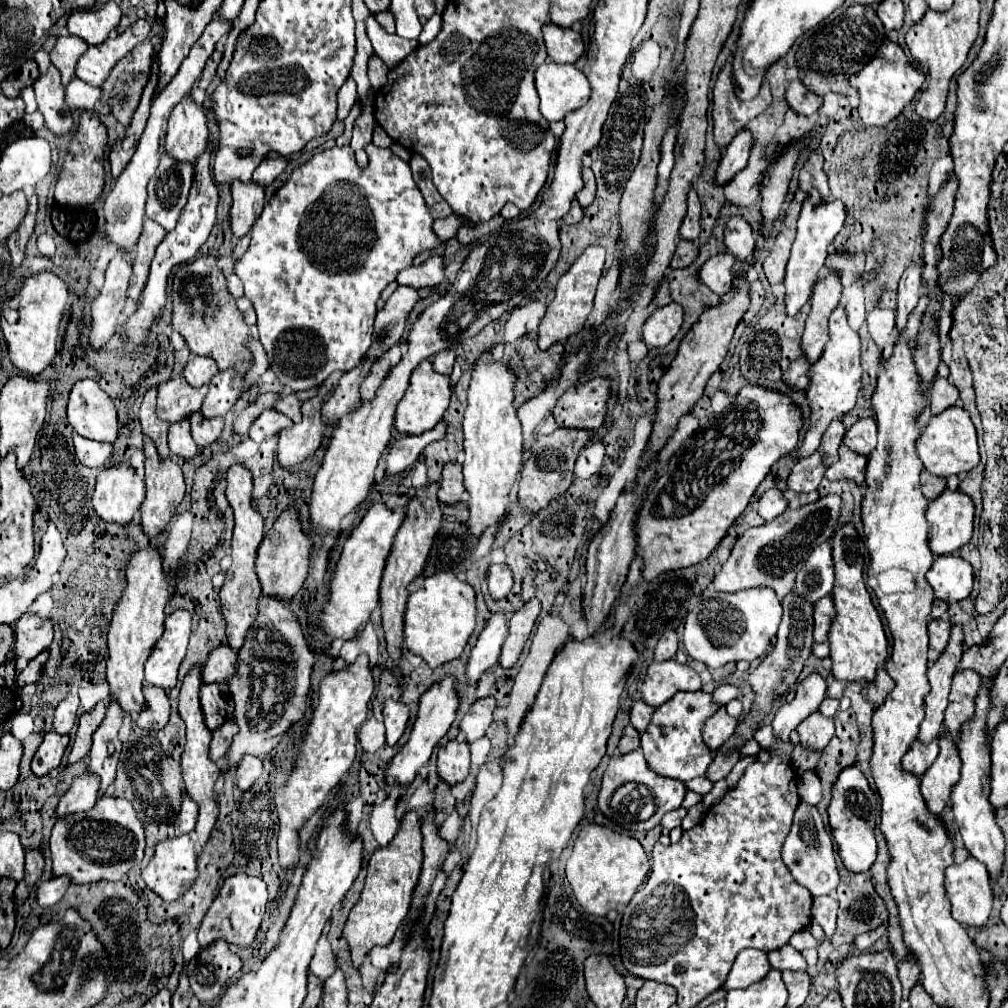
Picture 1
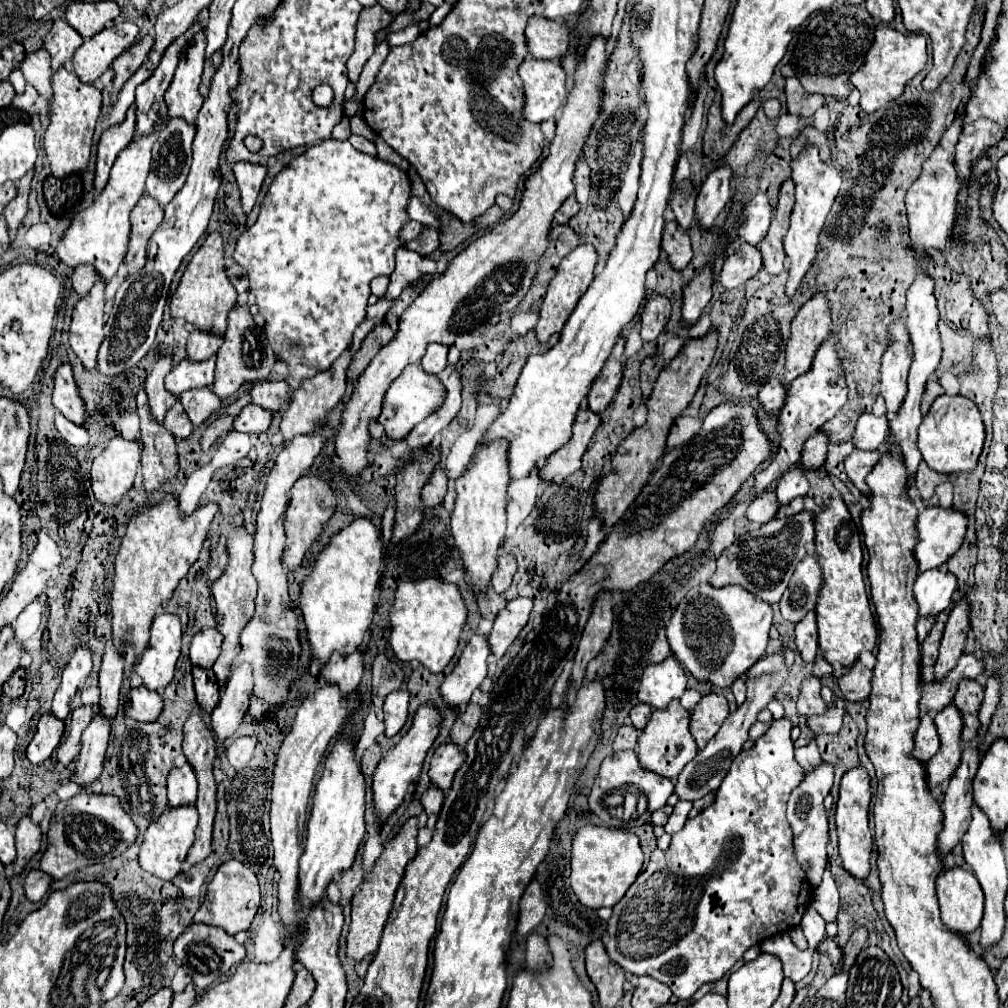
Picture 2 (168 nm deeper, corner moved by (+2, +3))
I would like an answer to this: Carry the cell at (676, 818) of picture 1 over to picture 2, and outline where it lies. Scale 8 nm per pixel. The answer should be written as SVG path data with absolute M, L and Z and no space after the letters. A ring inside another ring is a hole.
M667 804L667 806L663 806L661 810L653 812L653 816L651 816L651 822L653 822L653 826L665 826L671 814L673 814L673 806L669 806L669 804Z

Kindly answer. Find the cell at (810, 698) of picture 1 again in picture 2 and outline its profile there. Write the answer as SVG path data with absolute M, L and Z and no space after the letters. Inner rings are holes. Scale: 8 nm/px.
M785 716L773 720L751 750L737 754L717 790L715 802L687 820L685 826L673 834L667 850L655 848L651 852L647 868L613 906L613 916L607 926L607 954L625 972L651 976L667 984L677 1000L687 1000L703 984L723 978L733 964L741 960L745 950L801 922L813 890L795 860L791 844L793 832L785 818L789 794L805 776L793 754L791 728L793 724Z

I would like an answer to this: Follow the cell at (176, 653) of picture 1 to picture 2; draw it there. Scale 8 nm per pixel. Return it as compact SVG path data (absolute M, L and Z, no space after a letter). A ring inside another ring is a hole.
M159 614L151 626L149 648L135 666L135 672L143 678L149 690L163 690L175 670L175 662L181 654L181 622L175 614Z

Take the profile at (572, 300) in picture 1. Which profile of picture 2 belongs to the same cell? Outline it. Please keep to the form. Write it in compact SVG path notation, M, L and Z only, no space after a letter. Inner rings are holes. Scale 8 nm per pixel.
M589 242L577 246L569 256L563 258L563 262L557 268L555 278L551 280L551 284L547 288L547 294L545 294L541 312L539 312L539 324L537 324L535 332L537 332L537 340L541 344L545 344L551 334L563 330L563 326L565 326L567 318L571 316L571 312L575 310L579 298L587 292L587 288L591 286L591 282L595 278L595 274L593 274L595 264L597 264L597 252L595 252L595 246L589 244Z

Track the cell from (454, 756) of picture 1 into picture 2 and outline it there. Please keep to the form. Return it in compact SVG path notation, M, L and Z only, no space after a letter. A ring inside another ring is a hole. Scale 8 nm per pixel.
M451 742L441 744L431 758L431 766L429 766L431 782L439 786L443 792L447 792L453 784L455 772L459 770L465 758L467 756L463 756L463 750L459 750L457 744L451 744Z

